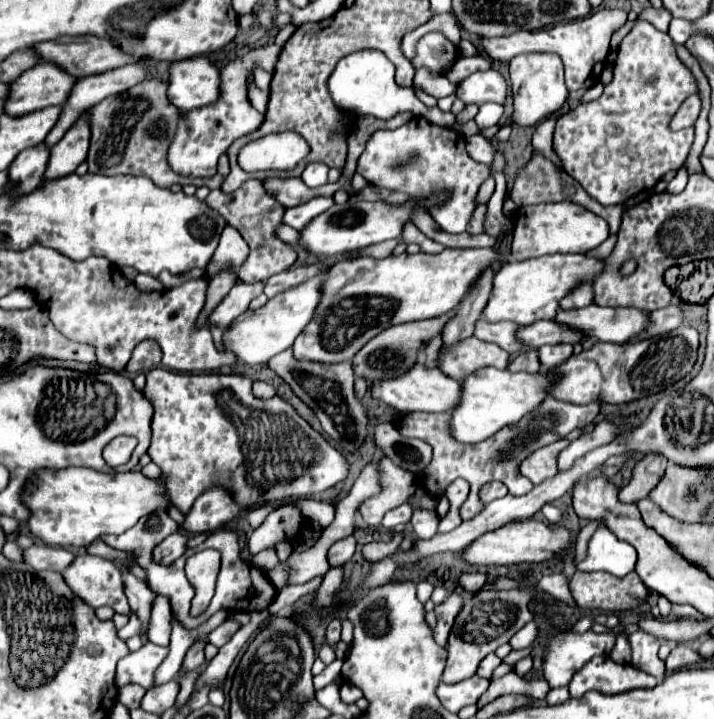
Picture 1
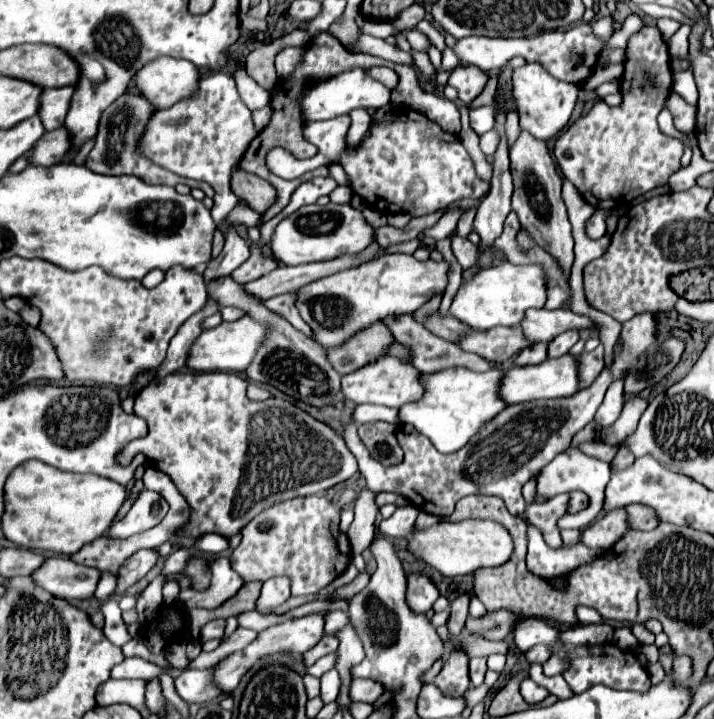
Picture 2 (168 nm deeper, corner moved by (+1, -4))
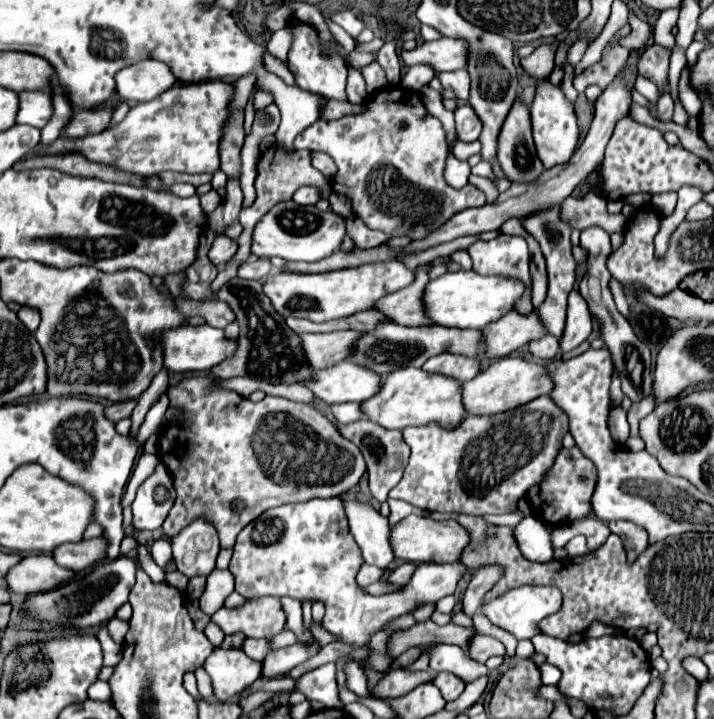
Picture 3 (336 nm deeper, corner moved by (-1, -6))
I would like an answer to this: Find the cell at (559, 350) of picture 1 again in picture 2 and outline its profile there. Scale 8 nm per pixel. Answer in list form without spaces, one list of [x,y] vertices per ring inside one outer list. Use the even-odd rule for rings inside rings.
[[[575,330],[557,336],[557,338],[549,344],[549,358],[559,358],[559,356],[567,354],[577,340],[579,340],[579,332],[575,332]]]

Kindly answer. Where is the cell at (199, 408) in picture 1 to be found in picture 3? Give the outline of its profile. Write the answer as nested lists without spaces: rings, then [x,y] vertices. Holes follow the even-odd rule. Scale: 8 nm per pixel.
[[[203,376],[188,377],[177,386],[169,388],[167,394],[169,394],[169,400],[171,400],[171,406],[177,406],[181,410],[181,414],[177,416],[175,422],[171,422],[163,432],[161,432],[161,452],[159,452],[159,458],[167,464],[169,472],[173,474],[173,480],[175,480],[175,490],[177,490],[177,500],[169,512],[169,516],[165,518],[163,522],[163,532],[173,538],[175,534],[179,534],[181,530],[188,526],[191,522],[197,518],[197,516],[207,516],[213,526],[217,528],[219,542],[221,542],[221,548],[233,548],[235,544],[235,538],[237,534],[251,522],[255,520],[257,516],[263,514],[263,504],[269,504],[271,506],[277,506],[277,504],[289,504],[289,502],[303,502],[303,500],[309,500],[309,498],[333,498],[333,496],[343,496],[345,492],[349,492],[353,486],[357,486],[357,482],[361,480],[361,476],[365,474],[365,460],[363,460],[363,454],[359,452],[359,448],[355,448],[347,438],[343,438],[339,434],[339,430],[335,428],[335,424],[325,418],[323,414],[319,414],[317,410],[313,410],[311,406],[303,404],[303,402],[293,402],[293,400],[287,400],[287,398],[279,398],[279,396],[265,396],[261,402],[251,402],[243,396],[239,396],[237,392],[231,392],[231,390],[213,390],[213,392],[207,392],[211,384],[211,378],[203,378]]]

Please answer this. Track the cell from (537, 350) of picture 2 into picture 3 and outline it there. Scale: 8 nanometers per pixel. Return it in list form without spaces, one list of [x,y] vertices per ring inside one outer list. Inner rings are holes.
[[[547,334],[547,336],[543,336],[543,338],[535,340],[535,342],[531,342],[529,348],[531,348],[533,356],[543,358],[547,362],[559,356],[559,340],[555,336],[551,336],[551,334]]]

